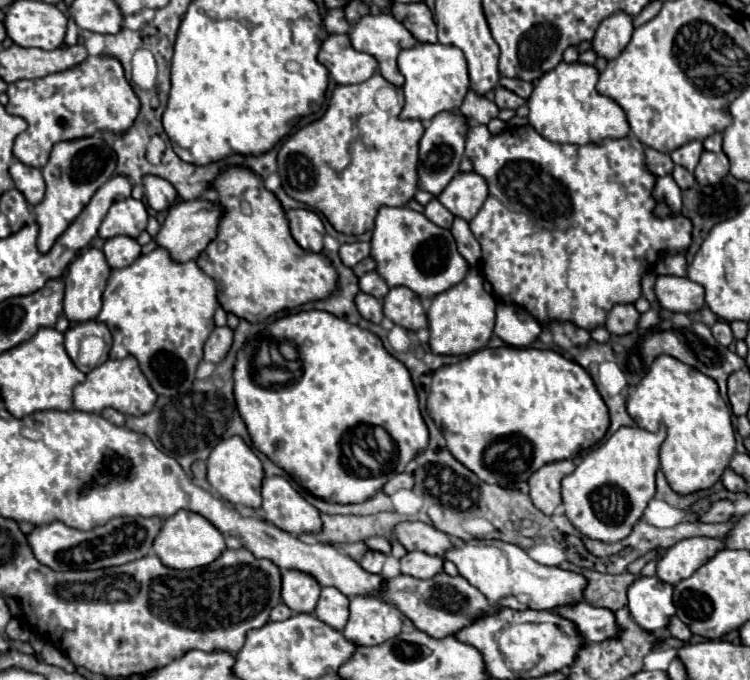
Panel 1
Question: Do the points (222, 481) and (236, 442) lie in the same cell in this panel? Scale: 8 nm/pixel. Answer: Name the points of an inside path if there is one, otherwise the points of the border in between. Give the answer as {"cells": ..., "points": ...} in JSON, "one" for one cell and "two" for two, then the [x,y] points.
{"cells":"one","points":[[230,462]]}

